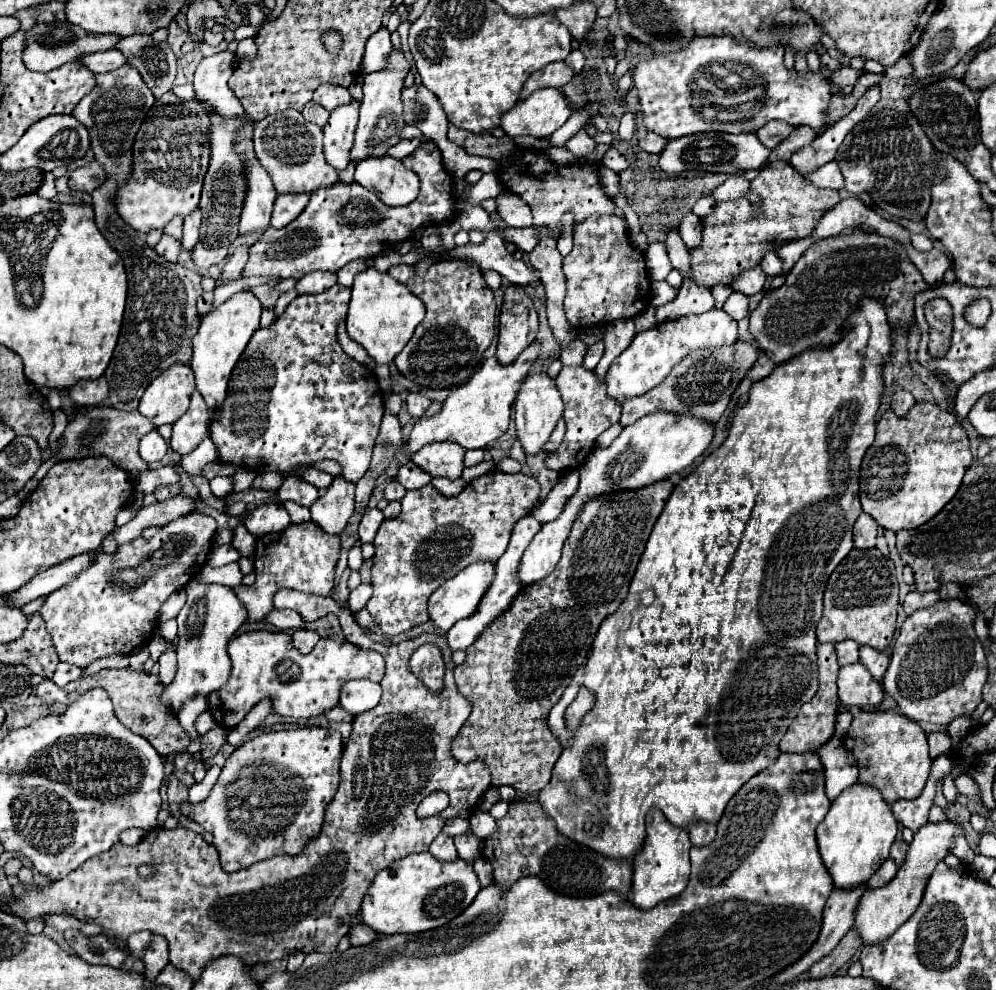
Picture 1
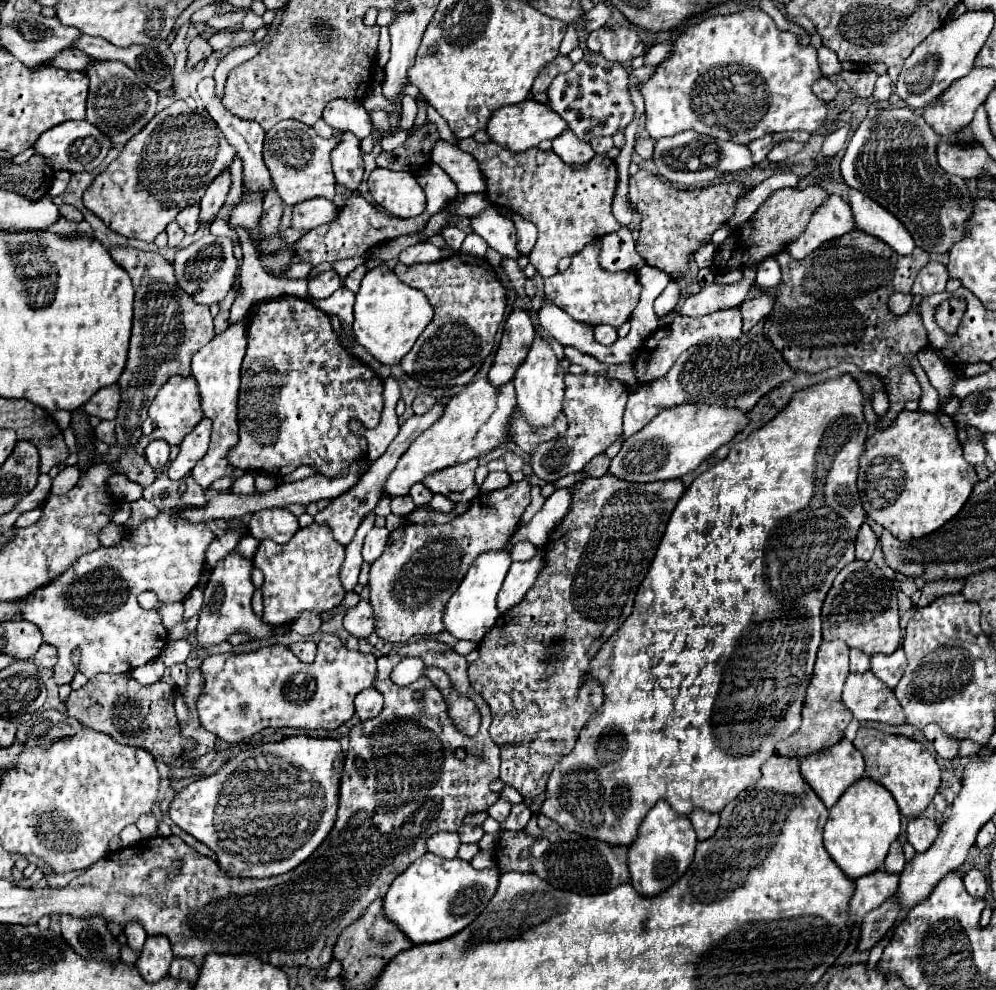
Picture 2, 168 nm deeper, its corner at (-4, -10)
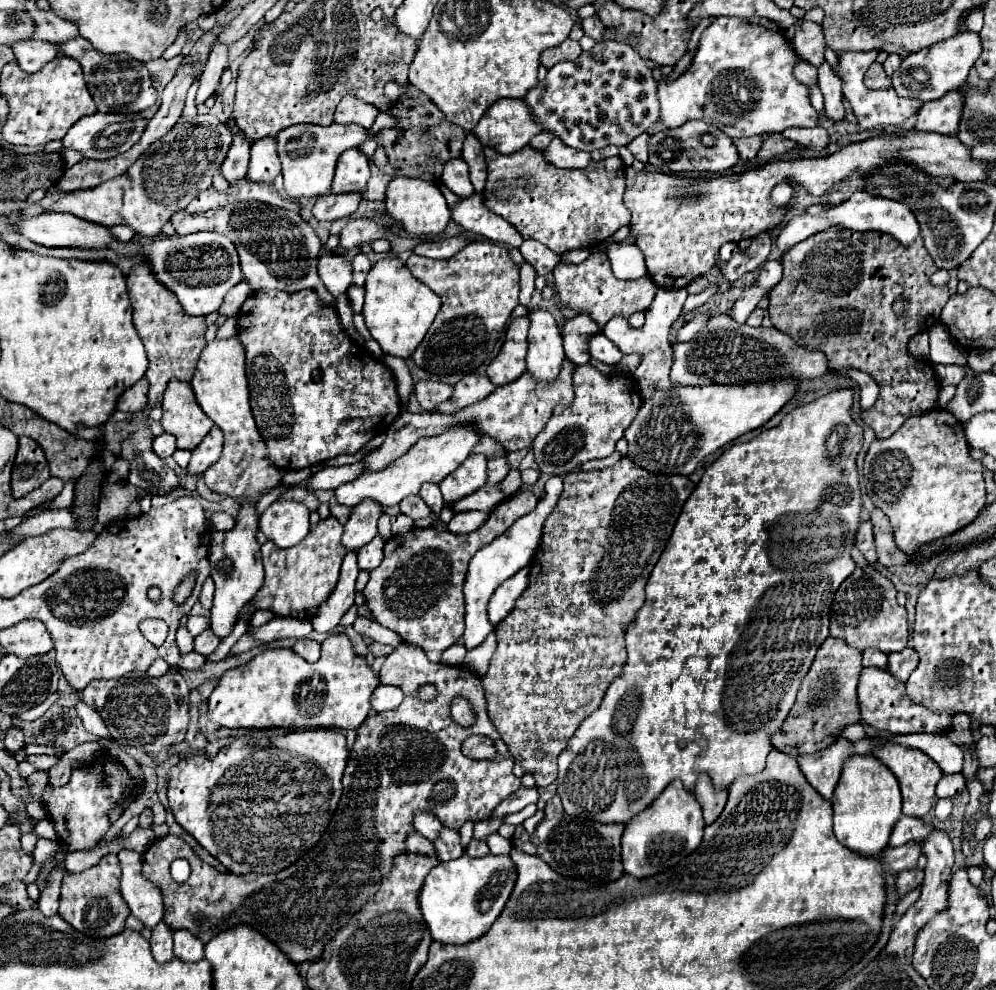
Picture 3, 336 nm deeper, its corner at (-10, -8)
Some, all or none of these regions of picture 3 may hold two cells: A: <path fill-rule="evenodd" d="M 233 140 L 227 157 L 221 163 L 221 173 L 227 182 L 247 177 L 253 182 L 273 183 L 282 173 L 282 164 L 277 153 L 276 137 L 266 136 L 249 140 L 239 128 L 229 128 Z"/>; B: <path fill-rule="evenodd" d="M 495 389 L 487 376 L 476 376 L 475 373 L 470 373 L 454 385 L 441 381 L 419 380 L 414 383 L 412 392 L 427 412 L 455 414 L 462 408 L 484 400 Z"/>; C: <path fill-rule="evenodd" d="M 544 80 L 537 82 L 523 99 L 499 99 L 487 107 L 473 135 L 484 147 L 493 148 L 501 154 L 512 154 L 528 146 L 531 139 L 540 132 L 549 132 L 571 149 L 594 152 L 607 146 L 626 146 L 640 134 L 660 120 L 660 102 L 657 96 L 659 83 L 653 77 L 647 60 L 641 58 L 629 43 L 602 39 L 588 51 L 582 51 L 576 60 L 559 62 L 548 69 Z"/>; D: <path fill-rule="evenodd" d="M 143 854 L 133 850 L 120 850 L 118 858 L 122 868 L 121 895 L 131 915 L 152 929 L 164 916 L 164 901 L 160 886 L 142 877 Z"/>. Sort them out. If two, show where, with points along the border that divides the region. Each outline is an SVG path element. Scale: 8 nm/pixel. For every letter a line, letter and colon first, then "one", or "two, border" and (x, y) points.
A: two, border (252, 141), (249, 159), (246, 176)
B: two, border (454, 385), (450, 398), (443, 401), (436, 410)
C: two, border (522, 99), (531, 115), (542, 130)
D: one

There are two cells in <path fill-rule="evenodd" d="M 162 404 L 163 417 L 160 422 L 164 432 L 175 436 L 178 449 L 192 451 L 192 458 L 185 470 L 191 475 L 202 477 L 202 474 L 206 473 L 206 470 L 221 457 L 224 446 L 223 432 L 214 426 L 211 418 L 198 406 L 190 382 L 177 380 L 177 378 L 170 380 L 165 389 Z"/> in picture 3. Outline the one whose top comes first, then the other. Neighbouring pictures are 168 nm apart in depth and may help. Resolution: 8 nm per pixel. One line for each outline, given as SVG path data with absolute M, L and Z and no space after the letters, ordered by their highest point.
M174 378L168 382L162 399L164 432L173 434L178 449L192 451L214 427L196 402L190 382Z
M214 426L205 439L201 440L197 448L192 450L192 458L189 465L185 468L186 472L191 475L202 477L206 470L212 464L218 462L224 446L224 434L221 429Z

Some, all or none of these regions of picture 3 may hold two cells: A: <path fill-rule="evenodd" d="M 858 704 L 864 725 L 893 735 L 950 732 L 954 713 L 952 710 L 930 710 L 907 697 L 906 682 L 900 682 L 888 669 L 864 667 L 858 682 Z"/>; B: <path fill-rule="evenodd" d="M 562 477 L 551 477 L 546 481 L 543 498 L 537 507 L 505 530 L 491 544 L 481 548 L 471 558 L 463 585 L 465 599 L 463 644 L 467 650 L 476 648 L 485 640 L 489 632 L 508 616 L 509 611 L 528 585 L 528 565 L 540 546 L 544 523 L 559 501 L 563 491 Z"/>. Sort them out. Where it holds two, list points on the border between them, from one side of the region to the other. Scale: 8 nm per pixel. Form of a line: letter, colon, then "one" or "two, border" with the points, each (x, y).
A: one
B: two, border (527, 567), (523, 567), (508, 577), (490, 596), (486, 604), (486, 616), (493, 627)

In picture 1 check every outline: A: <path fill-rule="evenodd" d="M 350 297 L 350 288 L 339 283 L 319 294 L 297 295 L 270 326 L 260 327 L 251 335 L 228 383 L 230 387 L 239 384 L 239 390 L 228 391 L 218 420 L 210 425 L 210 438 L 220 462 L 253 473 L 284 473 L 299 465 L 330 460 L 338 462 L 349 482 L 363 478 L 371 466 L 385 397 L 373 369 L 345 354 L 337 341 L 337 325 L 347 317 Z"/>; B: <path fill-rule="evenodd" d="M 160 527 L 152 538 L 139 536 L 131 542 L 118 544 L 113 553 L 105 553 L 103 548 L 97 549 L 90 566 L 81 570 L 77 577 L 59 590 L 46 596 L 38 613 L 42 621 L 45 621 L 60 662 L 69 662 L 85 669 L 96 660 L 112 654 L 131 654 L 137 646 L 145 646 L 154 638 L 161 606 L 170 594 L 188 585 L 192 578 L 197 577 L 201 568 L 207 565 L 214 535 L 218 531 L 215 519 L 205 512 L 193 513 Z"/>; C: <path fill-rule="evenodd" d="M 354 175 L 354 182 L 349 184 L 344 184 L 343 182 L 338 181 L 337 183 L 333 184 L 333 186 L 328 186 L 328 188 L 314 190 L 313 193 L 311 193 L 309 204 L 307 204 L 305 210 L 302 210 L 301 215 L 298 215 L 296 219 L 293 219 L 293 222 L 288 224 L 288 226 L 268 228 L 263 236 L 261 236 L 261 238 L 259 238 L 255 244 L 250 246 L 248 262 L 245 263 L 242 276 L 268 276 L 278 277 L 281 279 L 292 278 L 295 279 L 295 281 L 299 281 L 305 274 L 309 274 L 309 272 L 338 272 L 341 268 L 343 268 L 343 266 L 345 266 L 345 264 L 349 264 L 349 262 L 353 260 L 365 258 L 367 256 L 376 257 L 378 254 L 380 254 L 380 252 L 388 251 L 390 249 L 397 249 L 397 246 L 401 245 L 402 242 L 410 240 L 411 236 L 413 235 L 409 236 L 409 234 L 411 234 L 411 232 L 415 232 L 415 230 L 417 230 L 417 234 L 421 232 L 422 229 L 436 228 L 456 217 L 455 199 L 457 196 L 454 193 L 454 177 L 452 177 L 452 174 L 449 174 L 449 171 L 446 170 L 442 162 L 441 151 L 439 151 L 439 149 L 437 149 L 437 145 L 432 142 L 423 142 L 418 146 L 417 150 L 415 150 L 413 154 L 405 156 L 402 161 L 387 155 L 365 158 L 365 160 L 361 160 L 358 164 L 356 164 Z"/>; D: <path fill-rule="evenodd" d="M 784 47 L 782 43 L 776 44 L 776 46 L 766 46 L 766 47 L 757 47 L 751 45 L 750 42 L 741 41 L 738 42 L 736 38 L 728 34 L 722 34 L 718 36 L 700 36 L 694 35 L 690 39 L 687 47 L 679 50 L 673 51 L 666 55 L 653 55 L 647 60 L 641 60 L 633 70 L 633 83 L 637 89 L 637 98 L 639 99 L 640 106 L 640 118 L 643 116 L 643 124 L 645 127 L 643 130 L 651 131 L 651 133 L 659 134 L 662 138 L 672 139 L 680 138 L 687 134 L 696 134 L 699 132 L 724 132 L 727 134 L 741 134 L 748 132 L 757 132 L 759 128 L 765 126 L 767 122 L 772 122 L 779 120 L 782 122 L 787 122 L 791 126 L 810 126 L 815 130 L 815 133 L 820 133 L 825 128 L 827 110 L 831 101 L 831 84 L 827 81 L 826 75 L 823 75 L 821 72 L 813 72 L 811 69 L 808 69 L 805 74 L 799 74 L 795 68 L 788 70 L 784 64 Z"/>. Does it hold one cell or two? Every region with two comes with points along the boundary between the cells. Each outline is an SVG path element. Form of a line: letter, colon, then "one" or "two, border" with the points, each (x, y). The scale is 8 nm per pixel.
A: one
B: one
C: two, border (402, 160), (419, 181), (418, 193), (409, 203), (387, 205), (367, 187), (354, 181)
D: one

